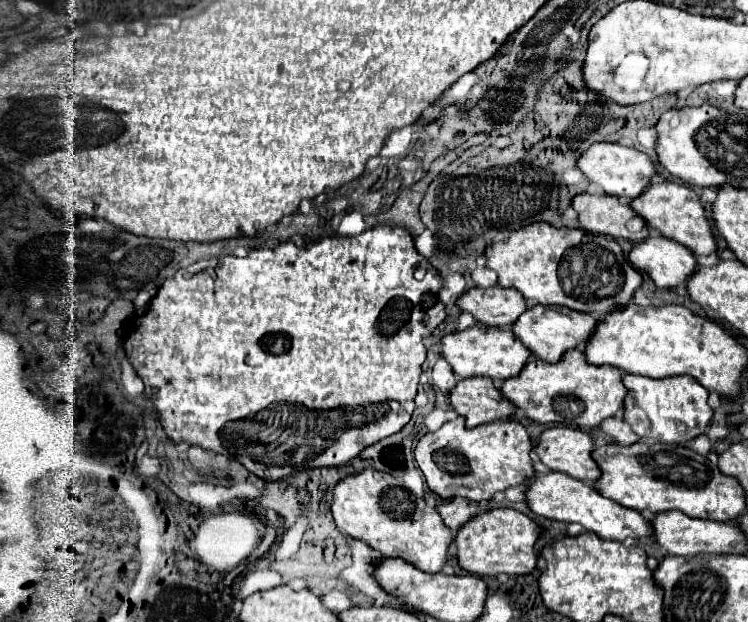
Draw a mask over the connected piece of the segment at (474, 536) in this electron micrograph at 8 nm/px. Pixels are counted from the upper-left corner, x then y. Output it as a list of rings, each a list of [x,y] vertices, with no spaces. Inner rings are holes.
[[[494,508],[470,518],[456,532],[456,558],[462,570],[476,576],[528,574],[536,568],[538,554],[534,552],[534,542],[538,536],[540,528],[528,516],[508,508]]]

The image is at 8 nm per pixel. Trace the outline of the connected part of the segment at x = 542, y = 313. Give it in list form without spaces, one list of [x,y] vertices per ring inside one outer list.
[[[542,304],[530,306],[530,310],[520,314],[520,318],[512,324],[512,332],[516,334],[516,338],[524,346],[528,346],[528,350],[536,358],[544,362],[558,362],[566,350],[584,344],[594,328],[596,328],[596,320],[584,312],[576,312],[566,306],[542,306]]]

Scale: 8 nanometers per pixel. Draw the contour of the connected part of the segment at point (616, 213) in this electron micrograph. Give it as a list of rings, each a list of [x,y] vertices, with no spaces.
[[[578,194],[572,198],[572,208],[578,214],[580,228],[590,234],[604,234],[612,238],[624,238],[630,242],[638,242],[648,236],[648,228],[644,226],[638,232],[630,232],[626,228],[628,220],[636,216],[630,206],[620,204],[614,196],[592,196],[592,194]]]

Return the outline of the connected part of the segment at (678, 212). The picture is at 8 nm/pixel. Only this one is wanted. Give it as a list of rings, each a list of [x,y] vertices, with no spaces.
[[[650,182],[648,190],[640,194],[640,198],[630,202],[632,210],[640,214],[650,230],[656,230],[664,238],[672,238],[692,250],[694,254],[712,254],[716,252],[716,242],[712,236],[712,226],[708,222],[708,216],[704,212],[704,206],[700,204],[700,198],[696,192],[686,188],[684,184],[674,182]]]

